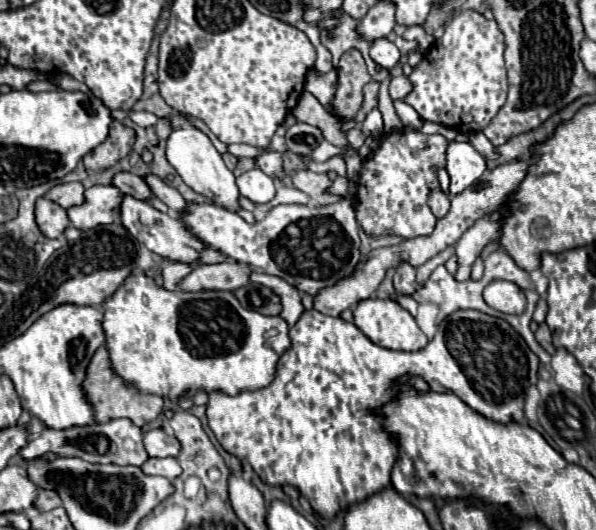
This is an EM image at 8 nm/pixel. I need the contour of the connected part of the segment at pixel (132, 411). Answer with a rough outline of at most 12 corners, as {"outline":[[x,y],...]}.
{"outline":[[106,347],[86,371],[98,423],[154,421],[160,395],[144,395],[112,369]]}

